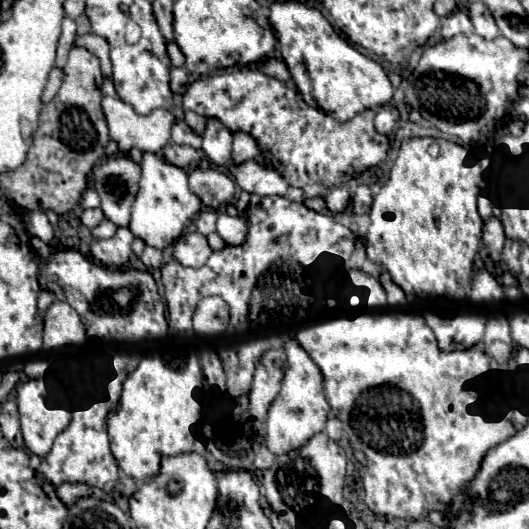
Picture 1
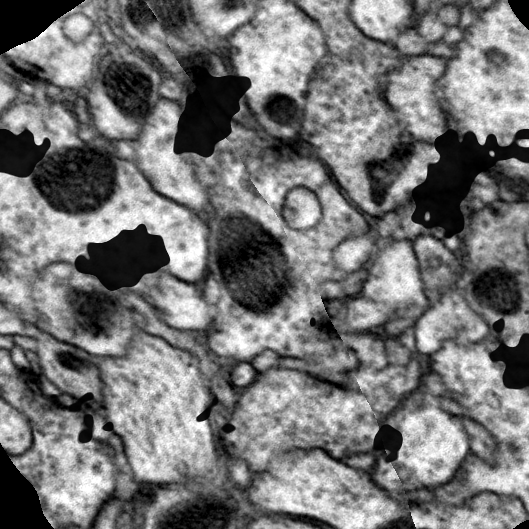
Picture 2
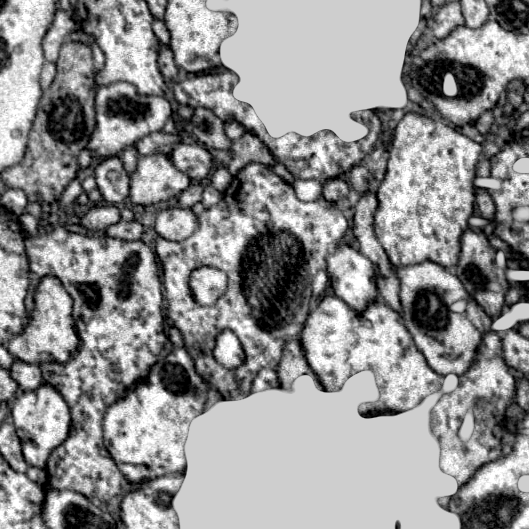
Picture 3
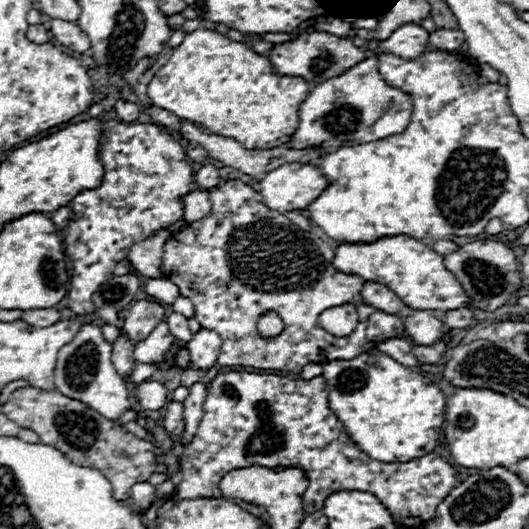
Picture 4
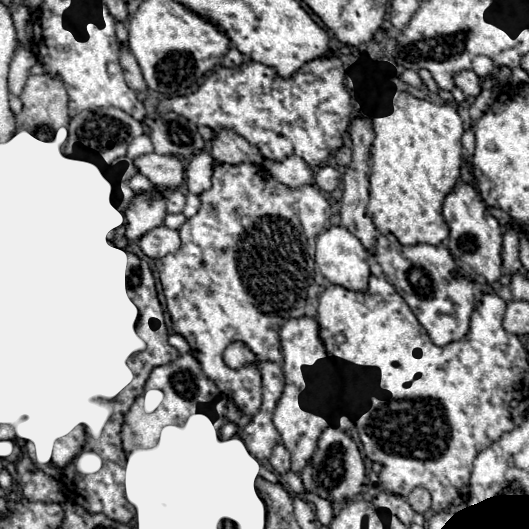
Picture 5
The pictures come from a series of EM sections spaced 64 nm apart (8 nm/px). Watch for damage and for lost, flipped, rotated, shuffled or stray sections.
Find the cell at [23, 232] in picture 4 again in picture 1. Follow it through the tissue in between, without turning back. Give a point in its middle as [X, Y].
[215, 27]

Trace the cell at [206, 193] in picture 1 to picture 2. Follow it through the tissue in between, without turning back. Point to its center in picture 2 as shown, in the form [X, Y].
[361, 313]

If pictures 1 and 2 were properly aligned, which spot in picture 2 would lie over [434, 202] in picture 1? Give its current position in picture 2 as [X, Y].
[157, 421]

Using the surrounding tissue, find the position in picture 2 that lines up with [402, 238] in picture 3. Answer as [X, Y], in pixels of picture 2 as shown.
[161, 363]

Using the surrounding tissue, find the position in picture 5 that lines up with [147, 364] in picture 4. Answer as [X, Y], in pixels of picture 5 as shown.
[129, 190]

